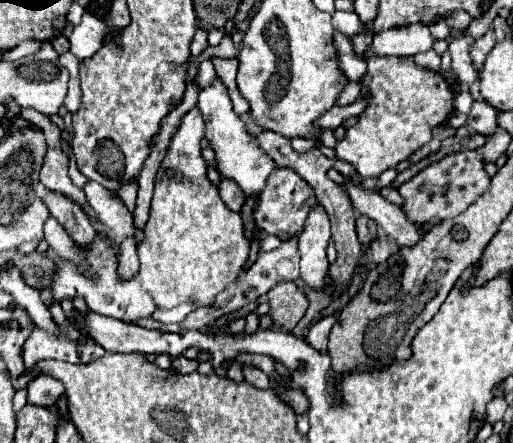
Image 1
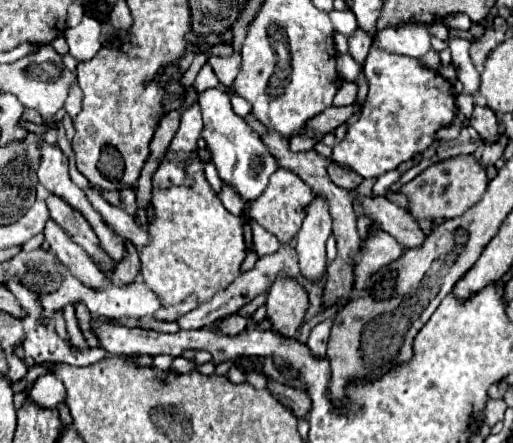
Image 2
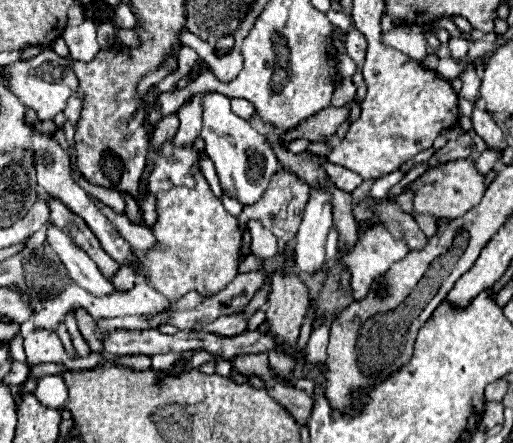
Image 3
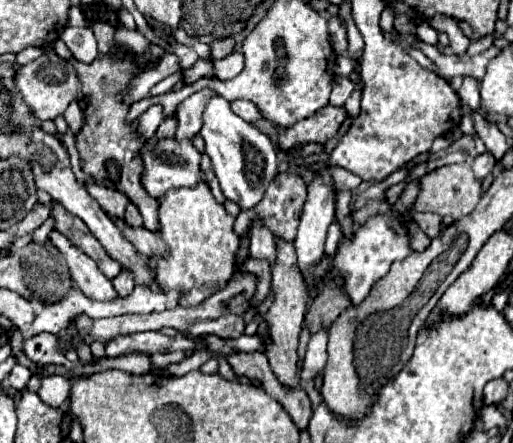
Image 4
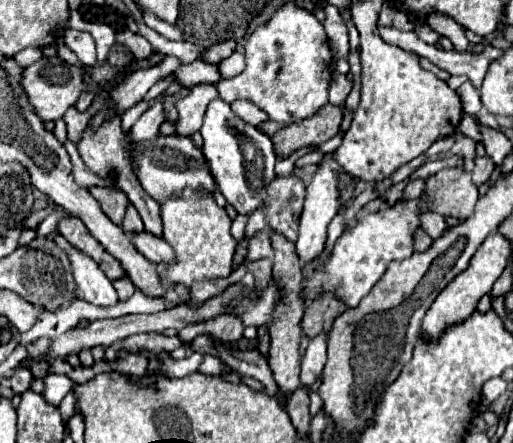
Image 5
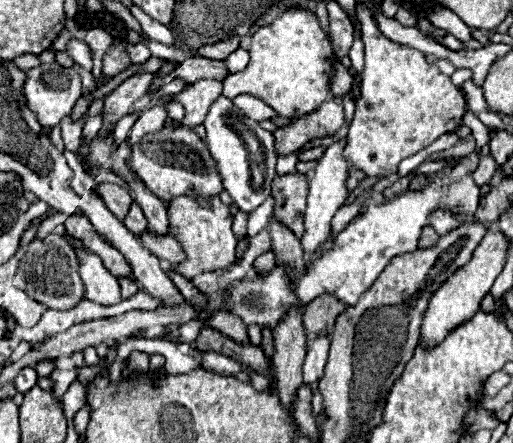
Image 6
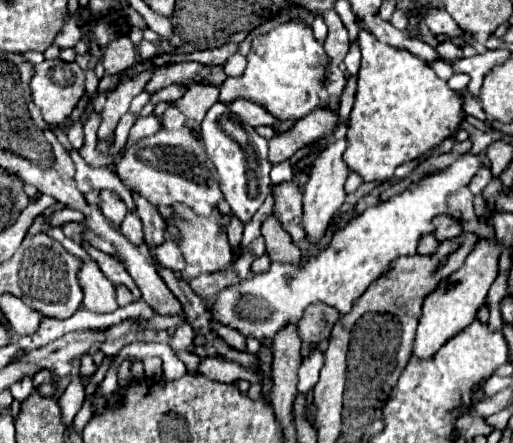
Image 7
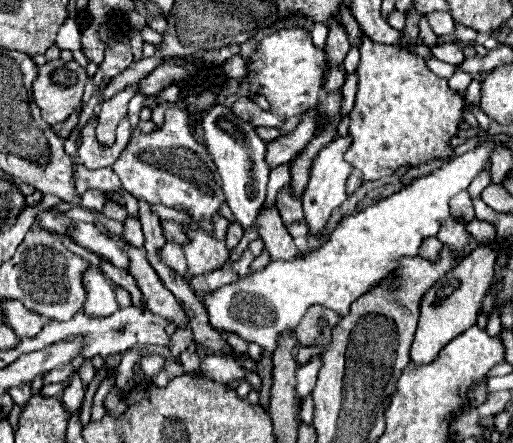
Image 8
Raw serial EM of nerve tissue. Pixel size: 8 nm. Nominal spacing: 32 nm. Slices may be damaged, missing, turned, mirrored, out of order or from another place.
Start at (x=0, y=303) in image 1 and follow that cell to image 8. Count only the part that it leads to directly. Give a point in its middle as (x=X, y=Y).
(x=27, y=325)

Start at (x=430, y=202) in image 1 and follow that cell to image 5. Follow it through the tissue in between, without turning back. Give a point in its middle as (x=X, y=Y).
(x=455, y=195)

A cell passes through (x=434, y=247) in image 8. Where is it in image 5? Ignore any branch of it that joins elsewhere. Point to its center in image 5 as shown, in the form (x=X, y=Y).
(x=423, y=242)

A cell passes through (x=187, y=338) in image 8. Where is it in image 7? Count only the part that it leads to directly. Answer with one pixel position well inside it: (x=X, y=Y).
(x=183, y=338)

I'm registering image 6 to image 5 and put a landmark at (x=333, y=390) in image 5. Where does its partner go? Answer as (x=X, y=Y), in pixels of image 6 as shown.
(x=337, y=385)

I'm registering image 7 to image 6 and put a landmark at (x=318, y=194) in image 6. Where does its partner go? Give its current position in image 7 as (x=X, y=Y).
(x=314, y=199)

